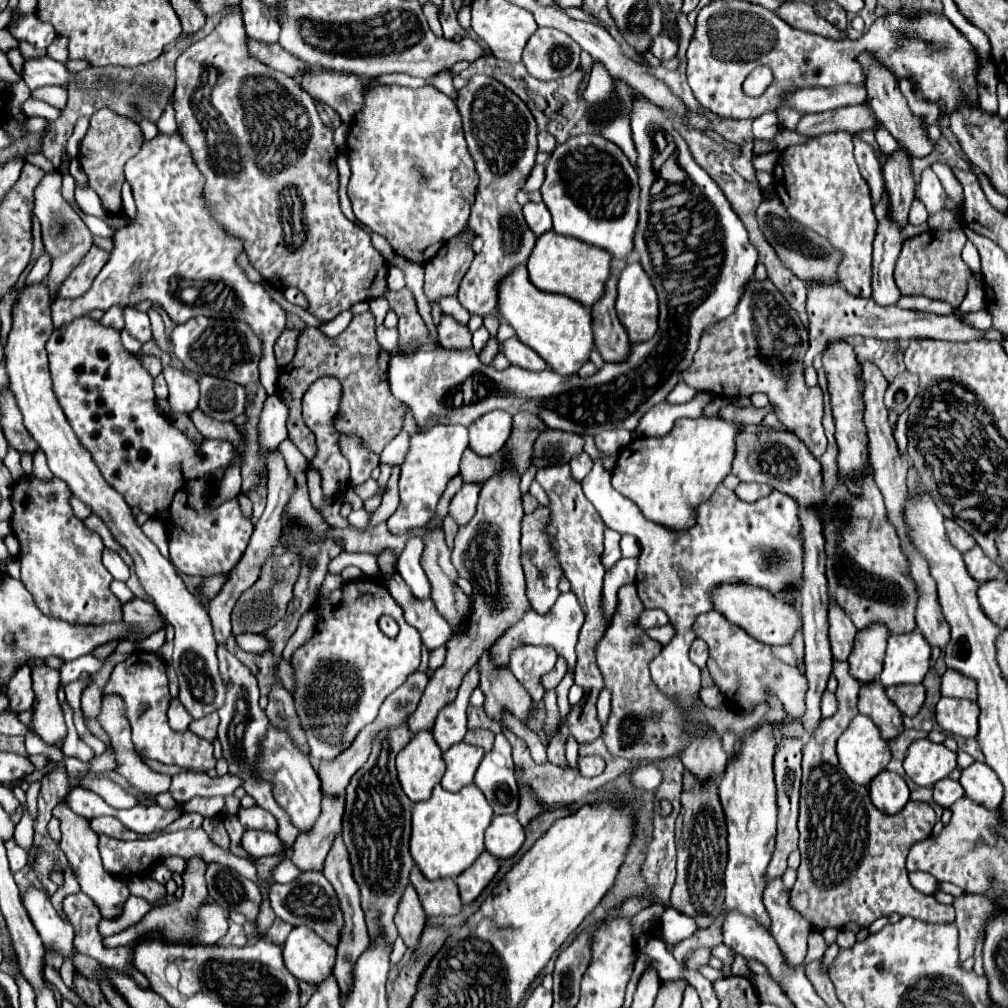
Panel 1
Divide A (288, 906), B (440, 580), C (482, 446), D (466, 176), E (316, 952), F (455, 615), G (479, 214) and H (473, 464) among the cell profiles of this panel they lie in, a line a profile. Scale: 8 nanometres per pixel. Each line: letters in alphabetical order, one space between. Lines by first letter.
A
B F
C
D
E
G
H

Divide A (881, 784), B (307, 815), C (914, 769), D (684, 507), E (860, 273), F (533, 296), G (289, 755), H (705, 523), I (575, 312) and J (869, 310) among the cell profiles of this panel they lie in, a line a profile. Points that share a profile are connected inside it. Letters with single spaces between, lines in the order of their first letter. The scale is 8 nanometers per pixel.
A
B G
C
D
E
F I
H
J

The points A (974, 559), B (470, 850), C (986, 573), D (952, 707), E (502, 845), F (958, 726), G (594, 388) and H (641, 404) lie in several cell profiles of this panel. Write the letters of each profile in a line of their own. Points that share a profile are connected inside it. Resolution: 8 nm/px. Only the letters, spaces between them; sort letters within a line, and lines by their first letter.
A C
B
D F
E
G H

